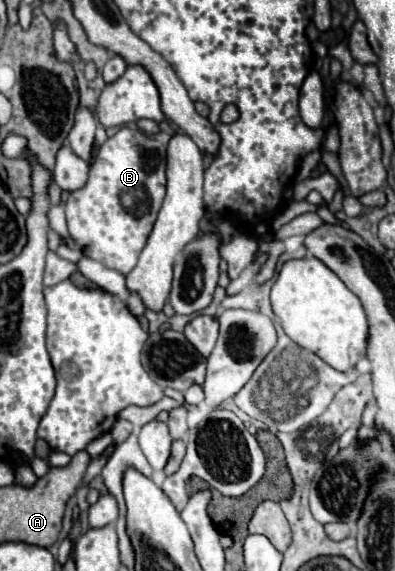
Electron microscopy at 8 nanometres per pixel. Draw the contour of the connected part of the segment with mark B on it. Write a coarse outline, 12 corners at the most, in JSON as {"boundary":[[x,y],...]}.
{"boundary":[[122,127],[64,203],[80,251],[128,275],[166,193],[166,145]]}

